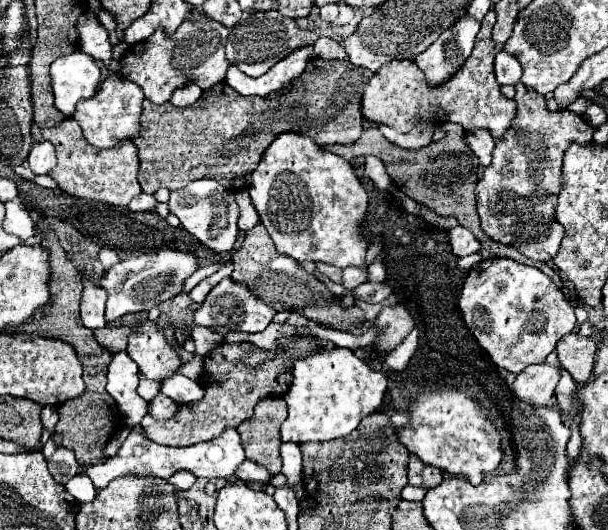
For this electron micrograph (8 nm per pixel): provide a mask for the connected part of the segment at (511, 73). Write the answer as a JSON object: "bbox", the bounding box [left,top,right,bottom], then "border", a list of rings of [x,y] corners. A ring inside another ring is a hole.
{"bbox":[495,51,521,85],"border":[[[499,51],[495,55],[495,77],[497,77],[497,81],[501,85],[515,85],[515,83],[519,83],[519,79],[521,79],[521,65],[519,65],[519,61],[513,55],[509,55],[505,51]]]}

